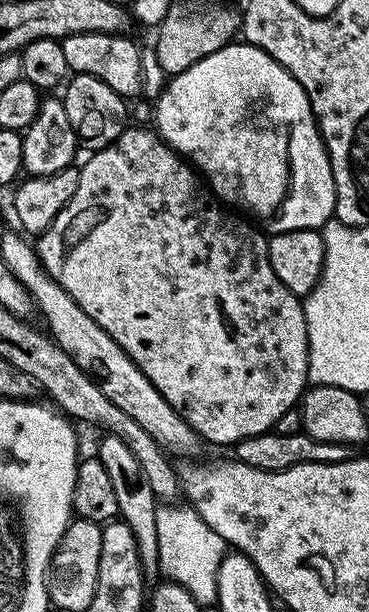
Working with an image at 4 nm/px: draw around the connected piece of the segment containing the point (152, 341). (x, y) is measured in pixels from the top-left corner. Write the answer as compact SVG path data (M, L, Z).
M128 126L124 128L119 139L107 148L100 148L92 151L91 156L79 168L79 181L77 182L77 190L73 193L73 198L69 198L69 206L65 206L65 210L61 210L61 214L57 214L57 218L53 218L53 226L49 226L49 230L45 230L37 238L37 251L39 261L43 263L43 268L59 285L69 294L69 298L73 298L73 302L77 302L77 306L81 306L81 310L85 310L85 314L89 314L89 318L93 318L93 322L97 322L97 326L101 326L101 330L105 330L105 334L109 334L109 338L113 338L113 342L117 342L117 346L121 346L121 350L125 350L125 354L129 354L129 358L133 358L133 362L145 374L145 378L149 378L149 382L153 382L153 386L157 386L157 390L161 394L161 398L165 398L165 402L169 402L169 406L173 406L174 410L179 412L181 418L188 423L196 434L204 441L207 440L211 444L226 444L234 446L239 443L235 436L240 440L245 438L253 438L262 432L269 432L274 429L277 418L281 418L281 414L285 414L285 410L296 407L300 403L301 397L308 387L307 379L307 327L305 326L305 314L303 313L303 300L294 296L289 290L289 286L285 286L285 282L281 282L281 278L277 278L277 274L273 274L273 266L269 266L269 254L267 253L266 235L262 236L254 223L248 222L246 219L238 220L216 197L210 188L206 187L201 179L200 173L188 161L184 160L179 153L174 152L159 136L159 133L147 128L134 128Z

